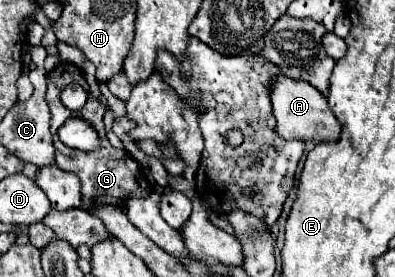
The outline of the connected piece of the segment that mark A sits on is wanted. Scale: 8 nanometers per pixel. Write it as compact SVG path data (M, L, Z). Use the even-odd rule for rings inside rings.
M286 75L274 77L270 81L270 101L274 107L276 127L282 139L302 139L302 141L336 141L340 137L340 123L328 109L328 99L318 93L306 81L294 81Z

